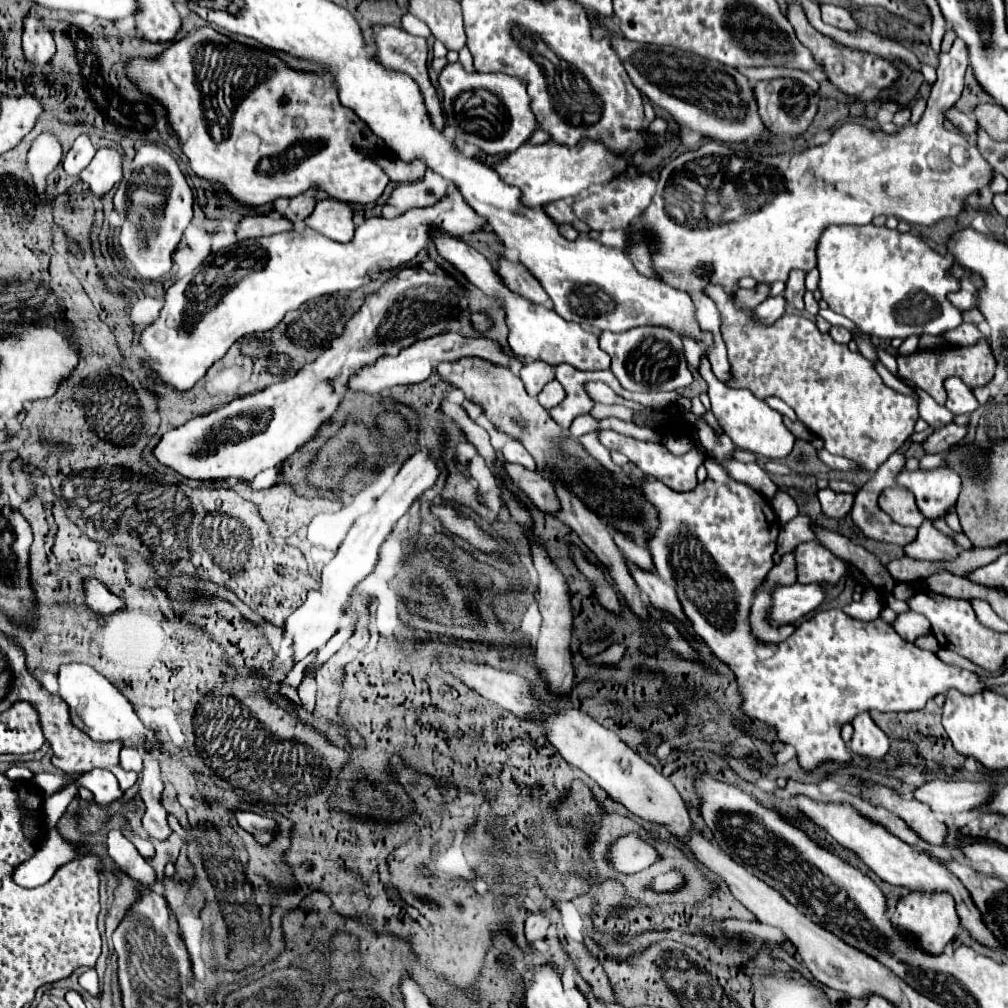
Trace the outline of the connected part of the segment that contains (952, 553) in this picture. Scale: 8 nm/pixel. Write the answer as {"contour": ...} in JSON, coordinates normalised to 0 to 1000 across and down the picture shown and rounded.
{"contour":[[[918,516],[912,524],[910,536],[902,542],[896,544],[900,552],[904,554],[912,554],[912,556],[932,556],[932,558],[945,558],[953,544],[949,542],[949,538],[941,532],[936,530],[934,526],[930,526],[926,522],[926,518]]]}

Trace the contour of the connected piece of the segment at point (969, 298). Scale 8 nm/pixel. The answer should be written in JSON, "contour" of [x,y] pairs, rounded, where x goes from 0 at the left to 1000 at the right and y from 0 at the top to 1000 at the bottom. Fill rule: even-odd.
{"contour":[[[953,286],[953,288],[945,290],[945,292],[941,292],[941,300],[943,300],[947,306],[951,306],[953,310],[955,310],[955,308],[961,308],[961,306],[967,304],[965,290],[961,290],[959,286]]]}

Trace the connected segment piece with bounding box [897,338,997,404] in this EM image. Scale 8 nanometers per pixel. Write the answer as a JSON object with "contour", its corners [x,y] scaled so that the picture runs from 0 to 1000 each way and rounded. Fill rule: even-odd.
{"contour":[[[971,335],[965,343],[943,343],[938,341],[934,345],[928,347],[910,347],[906,351],[900,353],[890,353],[890,361],[892,361],[892,371],[900,377],[906,377],[914,387],[918,387],[930,401],[938,401],[938,375],[941,373],[949,373],[953,375],[963,387],[973,385],[977,381],[981,381],[989,369],[989,359],[983,351],[983,345],[979,341],[979,335]]]}

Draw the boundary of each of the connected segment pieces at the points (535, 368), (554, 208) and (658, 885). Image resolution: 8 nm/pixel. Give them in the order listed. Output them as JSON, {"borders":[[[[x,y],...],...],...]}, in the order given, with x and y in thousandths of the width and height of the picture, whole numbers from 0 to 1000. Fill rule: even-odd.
{"borders":[[[[527,359],[517,365],[517,377],[521,385],[525,385],[527,393],[533,393],[543,379],[551,375],[551,365],[543,359]]],[[[553,198],[553,200],[545,202],[545,204],[541,204],[539,208],[541,208],[541,212],[545,212],[545,216],[549,216],[549,220],[553,220],[553,222],[566,222],[566,224],[570,224],[574,230],[584,230],[582,222],[576,220],[576,218],[568,212],[568,208],[566,208],[566,204],[564,204],[563,198]]],[[[666,863],[648,871],[644,877],[644,883],[650,887],[668,887],[668,885],[674,885],[678,879],[680,879],[678,867],[674,863]]]]}

